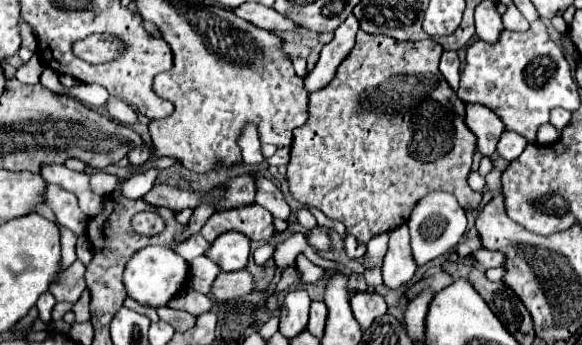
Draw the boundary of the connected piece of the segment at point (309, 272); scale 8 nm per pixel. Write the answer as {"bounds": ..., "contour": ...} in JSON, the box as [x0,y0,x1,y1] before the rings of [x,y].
{"bounds":[297,254,325,282],"contour":[[[299,254],[299,256],[297,256],[297,270],[299,270],[299,274],[301,274],[301,280],[303,280],[303,282],[317,282],[317,280],[321,280],[321,278],[323,278],[323,274],[325,274],[325,270],[323,270],[323,268],[319,268],[319,266],[311,264],[303,254]]]}

